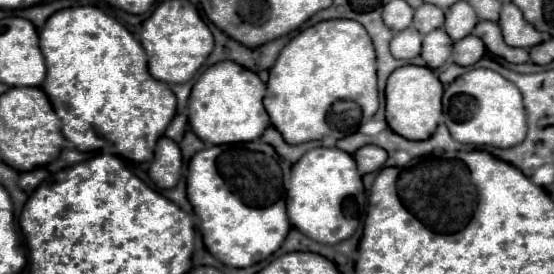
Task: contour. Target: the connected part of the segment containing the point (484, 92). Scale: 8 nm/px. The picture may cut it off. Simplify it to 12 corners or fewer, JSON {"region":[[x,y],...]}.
{"region":[[492,69],[444,89],[442,119],[466,145],[526,137],[520,89]]}

